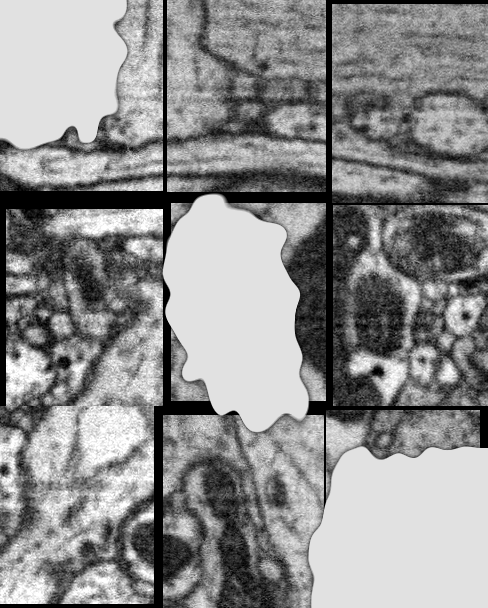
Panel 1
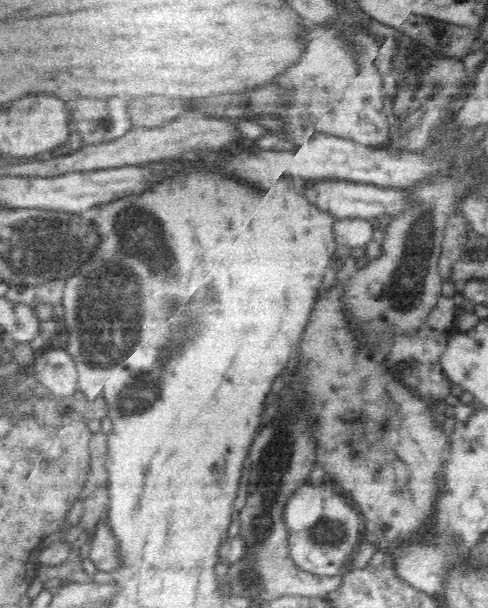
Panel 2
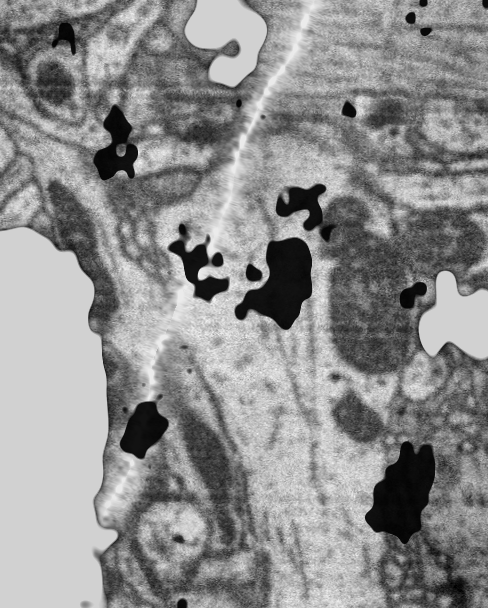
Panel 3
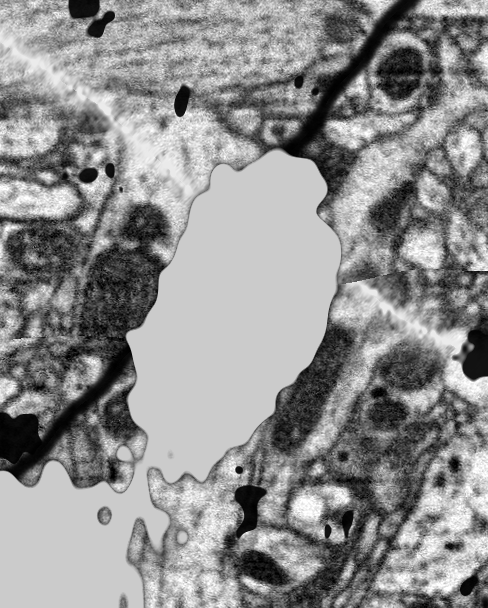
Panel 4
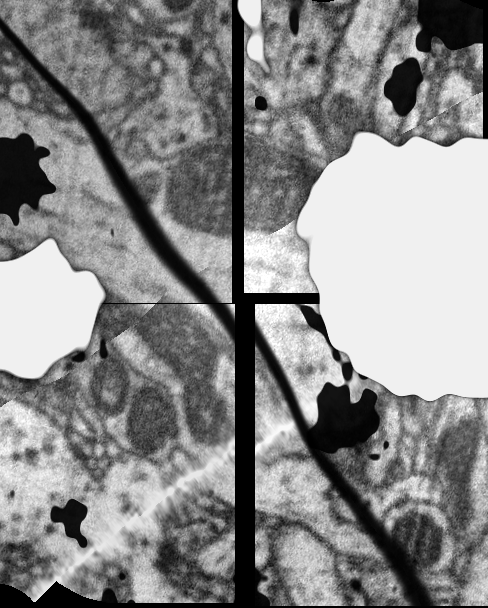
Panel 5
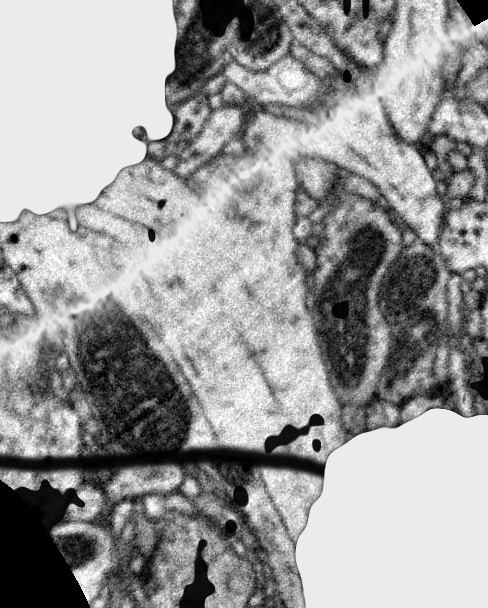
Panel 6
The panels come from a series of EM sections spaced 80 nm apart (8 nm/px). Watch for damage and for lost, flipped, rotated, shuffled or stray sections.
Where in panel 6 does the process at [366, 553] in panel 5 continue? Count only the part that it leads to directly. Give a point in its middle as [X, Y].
[363, 140]

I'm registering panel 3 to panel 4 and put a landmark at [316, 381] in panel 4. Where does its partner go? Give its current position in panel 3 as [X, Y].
[178, 395]

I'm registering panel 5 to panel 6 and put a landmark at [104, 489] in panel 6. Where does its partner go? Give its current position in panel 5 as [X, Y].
[184, 66]

